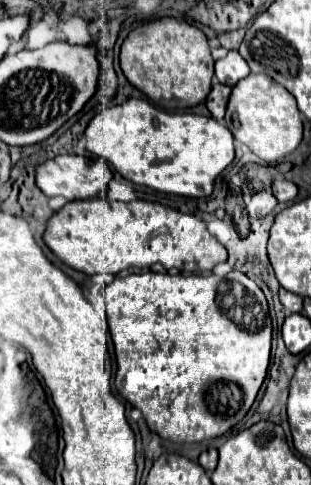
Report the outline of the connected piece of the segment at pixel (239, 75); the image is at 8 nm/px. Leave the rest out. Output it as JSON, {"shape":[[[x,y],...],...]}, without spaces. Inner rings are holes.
{"shape":[[[229,51],[227,57],[223,57],[215,63],[215,77],[221,83],[227,83],[229,87],[237,85],[247,75],[249,75],[249,65],[237,51]]]}

